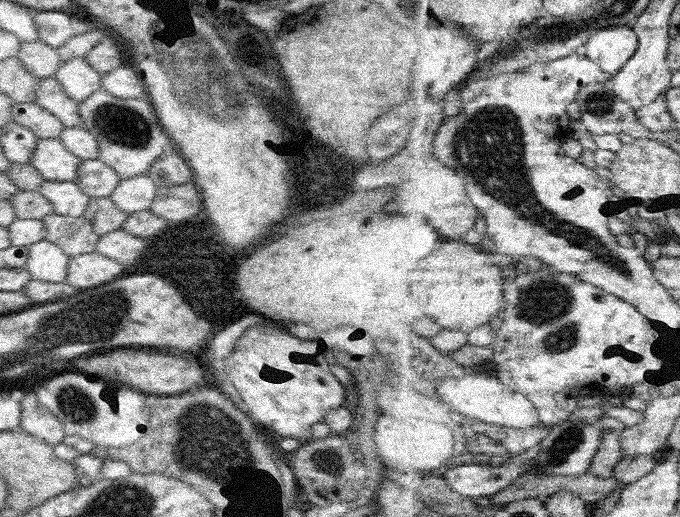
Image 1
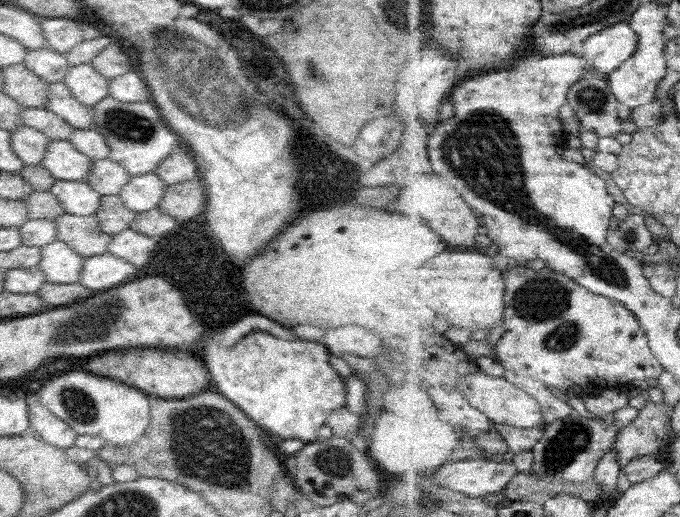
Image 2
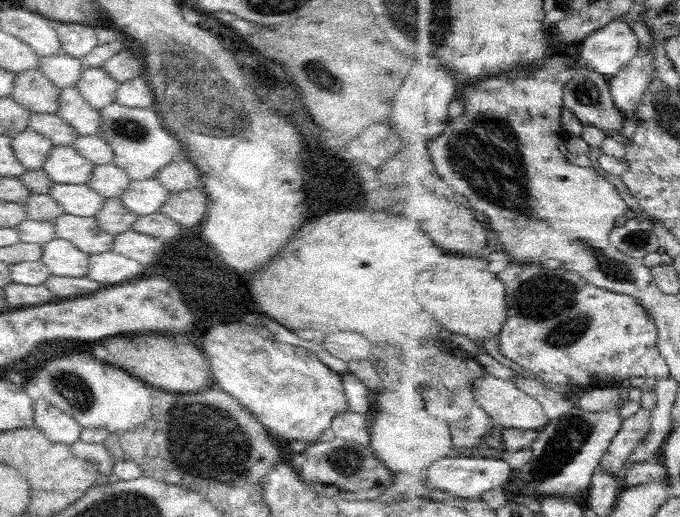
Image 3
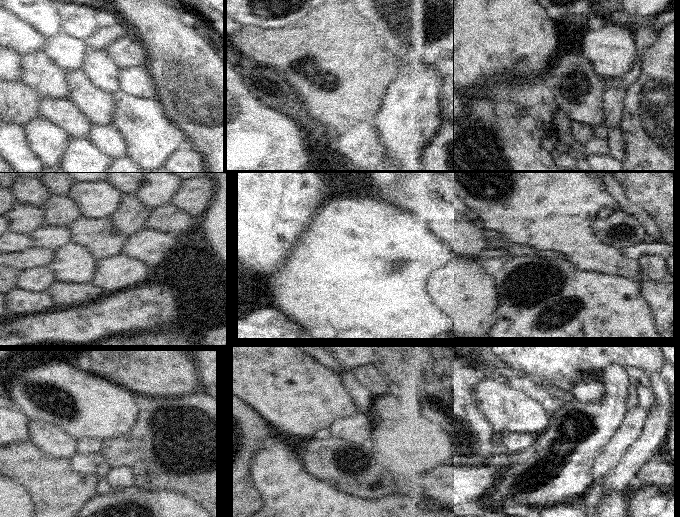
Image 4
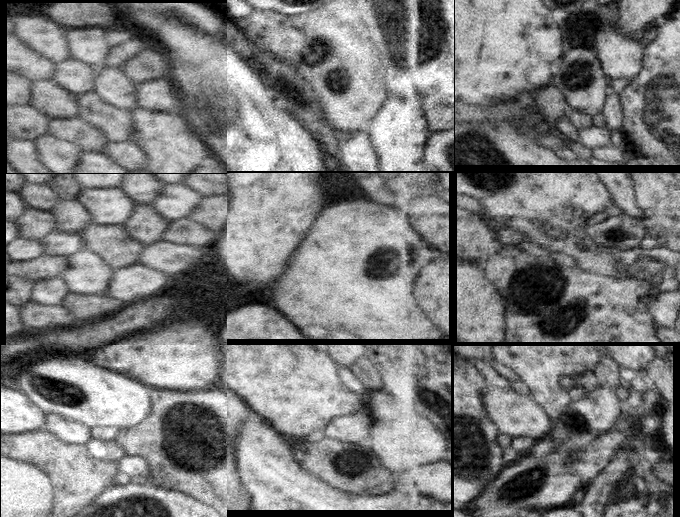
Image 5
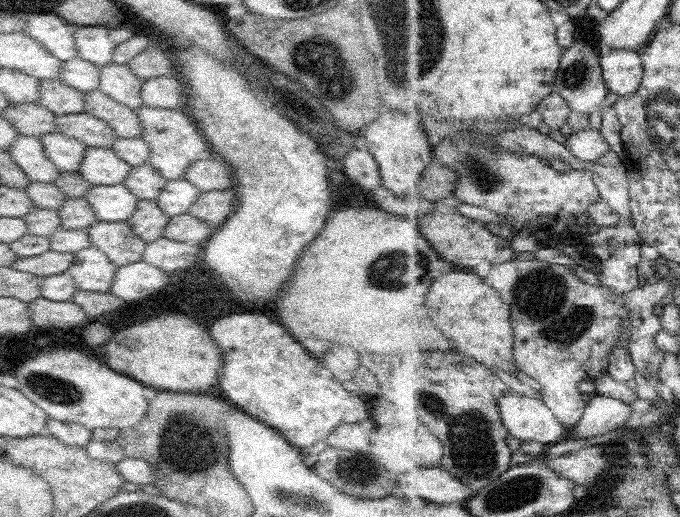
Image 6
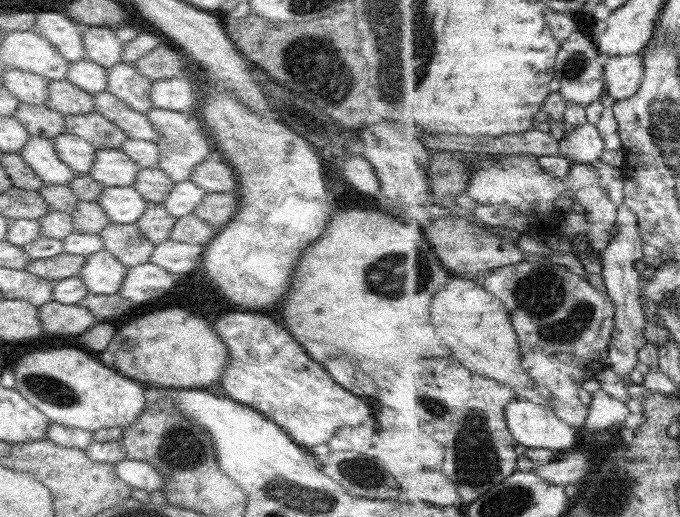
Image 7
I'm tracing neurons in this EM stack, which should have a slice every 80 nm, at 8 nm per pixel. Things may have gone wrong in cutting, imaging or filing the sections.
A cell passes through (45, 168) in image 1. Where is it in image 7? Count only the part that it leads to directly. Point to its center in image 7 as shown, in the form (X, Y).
(109, 167)

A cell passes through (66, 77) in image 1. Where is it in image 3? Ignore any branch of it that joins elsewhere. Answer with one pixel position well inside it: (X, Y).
(98, 90)

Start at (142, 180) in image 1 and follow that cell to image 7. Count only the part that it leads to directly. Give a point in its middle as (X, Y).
(182, 198)

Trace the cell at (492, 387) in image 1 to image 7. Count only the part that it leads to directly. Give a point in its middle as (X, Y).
(531, 424)

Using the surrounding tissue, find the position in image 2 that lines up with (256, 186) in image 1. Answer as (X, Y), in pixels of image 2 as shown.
(255, 181)

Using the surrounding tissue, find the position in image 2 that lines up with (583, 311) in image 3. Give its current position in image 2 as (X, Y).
(579, 313)

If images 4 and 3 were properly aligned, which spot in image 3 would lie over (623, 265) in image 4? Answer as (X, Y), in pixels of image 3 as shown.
(635, 278)

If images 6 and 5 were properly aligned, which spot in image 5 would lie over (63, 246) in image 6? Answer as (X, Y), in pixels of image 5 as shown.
(64, 251)

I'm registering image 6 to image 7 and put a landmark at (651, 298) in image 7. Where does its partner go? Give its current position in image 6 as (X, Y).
(651, 301)

